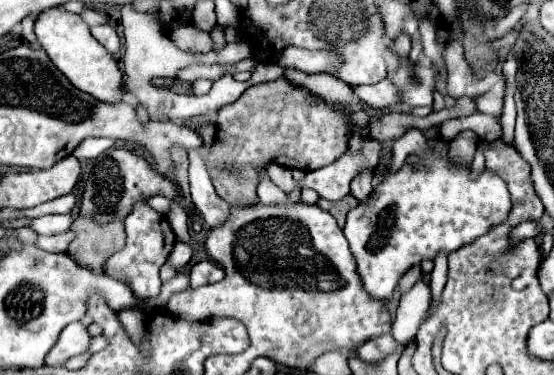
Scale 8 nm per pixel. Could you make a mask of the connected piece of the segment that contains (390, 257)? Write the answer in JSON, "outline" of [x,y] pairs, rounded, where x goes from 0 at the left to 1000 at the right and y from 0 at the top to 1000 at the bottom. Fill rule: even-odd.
{"outline":[[[791,371],[776,376],[776,397],[758,413],[755,451],[747,451],[744,435],[729,435],[729,445],[690,477],[675,499],[675,515],[661,541],[650,541],[643,557],[628,568],[628,589],[621,605],[621,627],[632,648],[632,669],[643,691],[643,723],[650,733],[650,749],[657,760],[657,776],[664,776],[668,792],[682,803],[700,803],[711,787],[711,771],[718,760],[718,744],[751,701],[762,691],[783,691],[794,664],[801,669],[823,669],[834,653],[852,648],[866,627],[881,621],[888,600],[899,600],[913,589],[924,536],[921,515],[913,504],[913,488],[888,456],[874,456],[863,477],[848,477],[848,445],[816,445],[805,419],[783,413],[783,387]],[[697,579],[708,579],[708,600],[697,605]]]}

